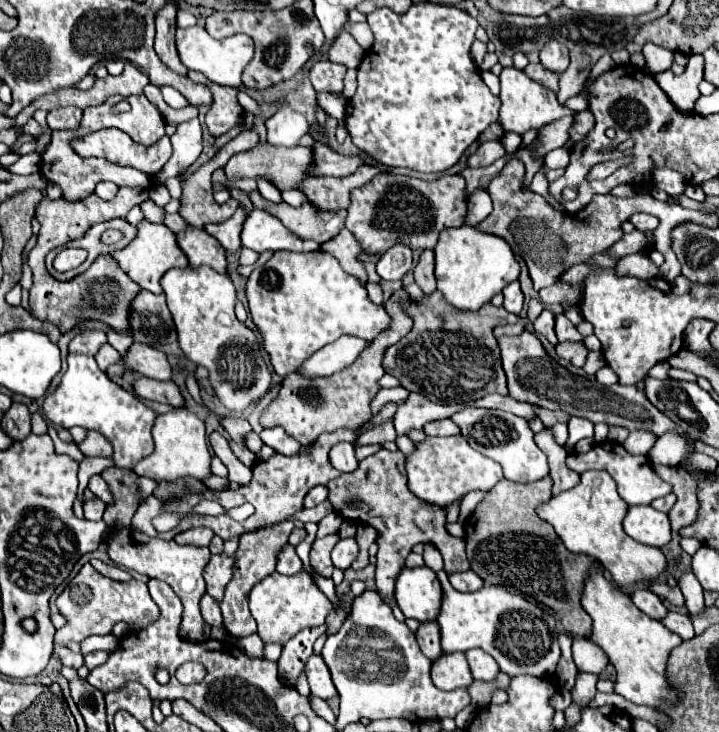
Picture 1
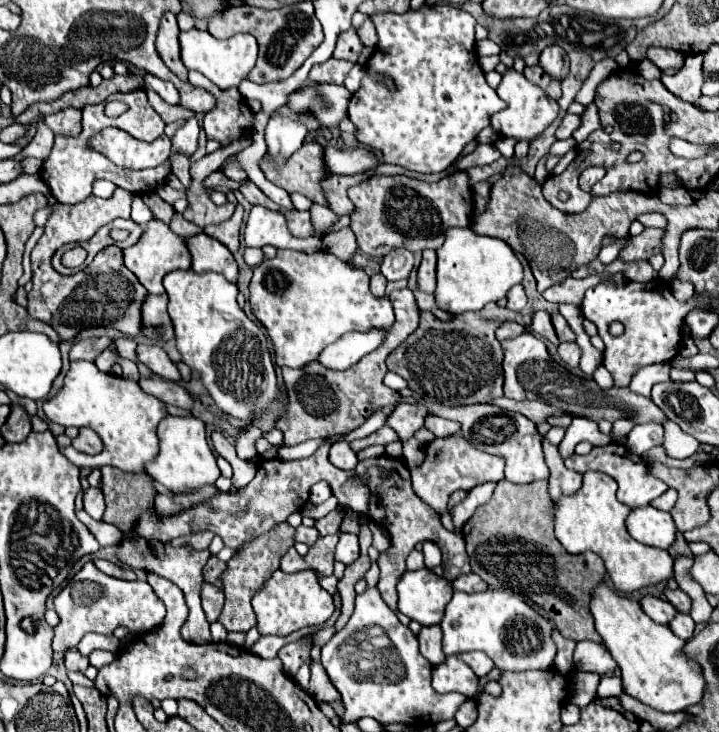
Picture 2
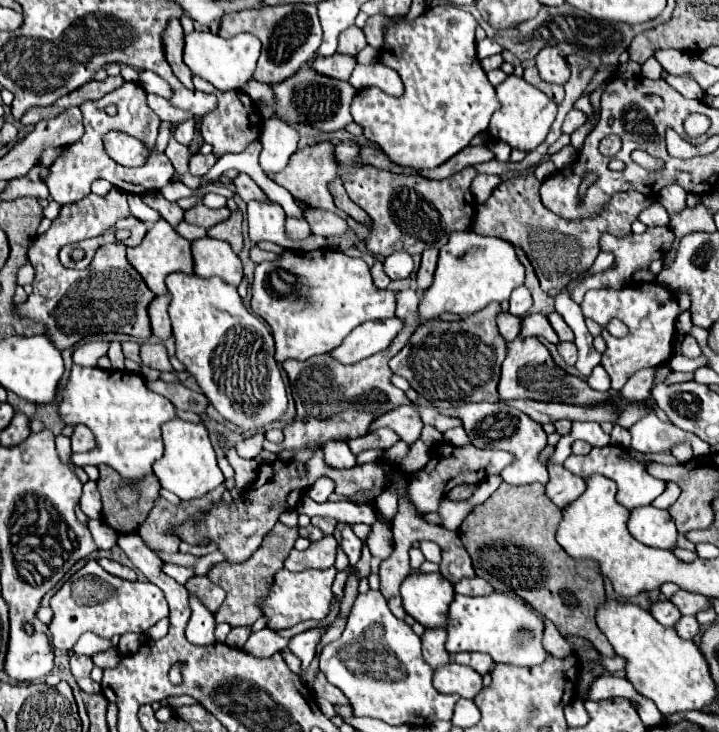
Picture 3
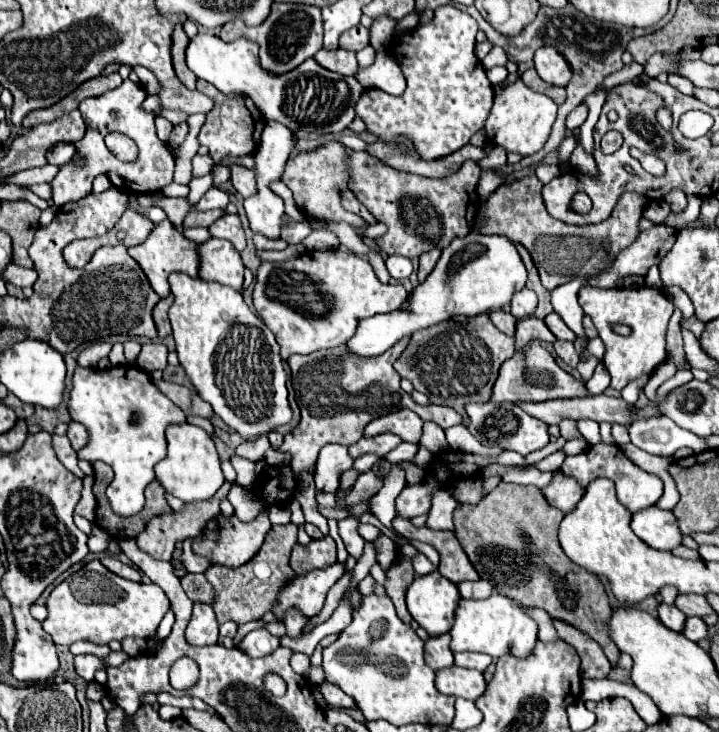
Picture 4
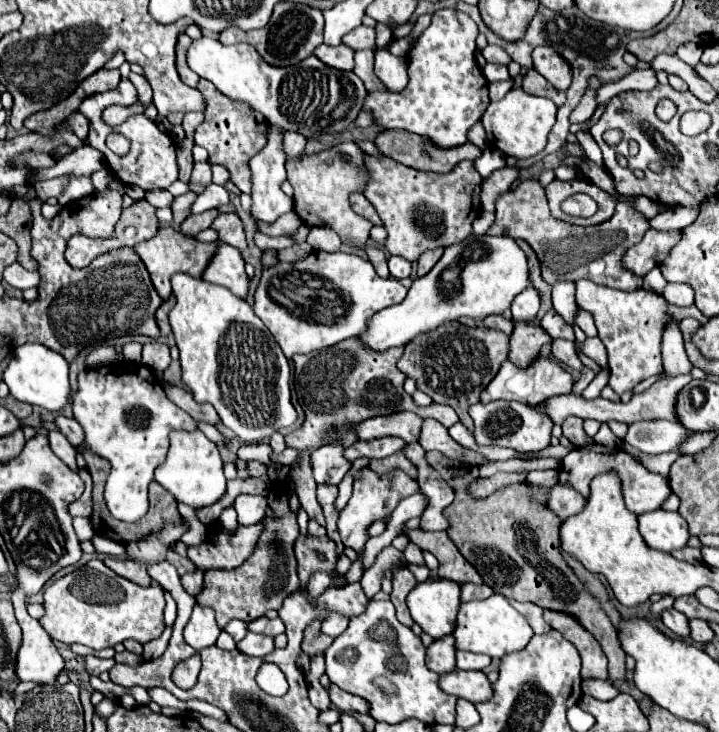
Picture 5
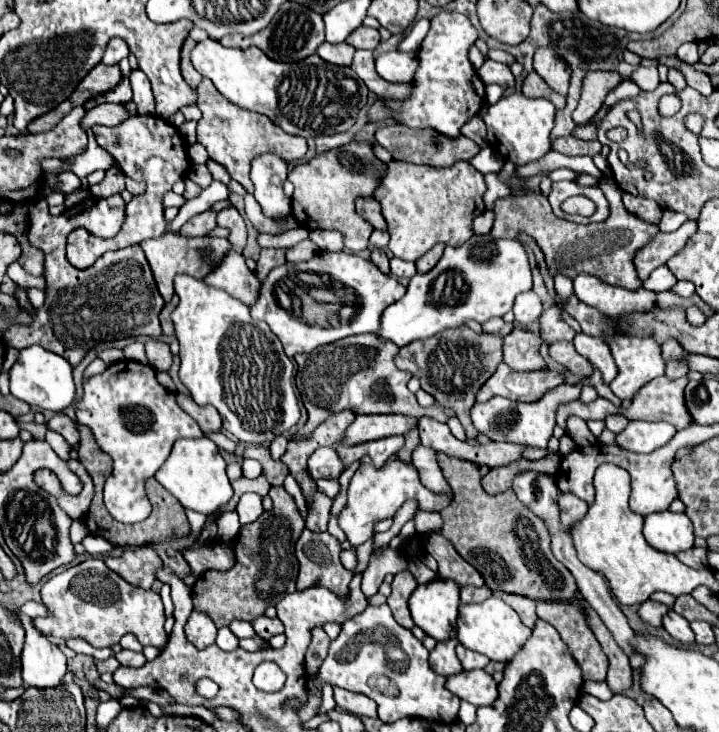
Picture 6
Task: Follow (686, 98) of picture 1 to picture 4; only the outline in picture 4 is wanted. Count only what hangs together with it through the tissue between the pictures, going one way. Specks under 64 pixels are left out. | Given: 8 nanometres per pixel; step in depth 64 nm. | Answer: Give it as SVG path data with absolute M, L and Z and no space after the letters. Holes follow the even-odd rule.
M670 74L670 76L668 76L668 84L674 86L674 88L676 88L678 92L682 92L682 94L692 94L692 82L690 82L688 78Z

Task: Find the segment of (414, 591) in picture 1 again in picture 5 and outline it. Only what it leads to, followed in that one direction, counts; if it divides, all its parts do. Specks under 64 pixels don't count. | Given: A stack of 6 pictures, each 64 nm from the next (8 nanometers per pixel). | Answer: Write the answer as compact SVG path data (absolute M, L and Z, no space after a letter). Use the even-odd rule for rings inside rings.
M432 574L426 582L414 586L406 602L414 622L434 640L454 632L460 606L460 586L456 582Z

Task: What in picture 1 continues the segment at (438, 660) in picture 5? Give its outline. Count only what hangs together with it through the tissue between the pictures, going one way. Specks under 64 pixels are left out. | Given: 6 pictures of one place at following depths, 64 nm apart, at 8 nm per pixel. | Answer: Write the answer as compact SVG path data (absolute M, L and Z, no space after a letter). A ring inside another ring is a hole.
M436 622L420 624L420 628L416 630L416 640L420 644L422 654L426 658L430 658L432 662L442 656L442 648L440 648L440 628L438 628Z

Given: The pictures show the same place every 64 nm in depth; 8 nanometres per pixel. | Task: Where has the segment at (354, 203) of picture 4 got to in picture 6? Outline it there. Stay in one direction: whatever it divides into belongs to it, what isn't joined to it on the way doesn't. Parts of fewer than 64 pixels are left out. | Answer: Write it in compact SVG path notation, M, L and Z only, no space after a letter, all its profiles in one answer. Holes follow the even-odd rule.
M360 198L356 202L356 208L362 214L362 218L368 220L376 230L386 230L388 224L386 224L386 220L382 216L382 206L374 198Z

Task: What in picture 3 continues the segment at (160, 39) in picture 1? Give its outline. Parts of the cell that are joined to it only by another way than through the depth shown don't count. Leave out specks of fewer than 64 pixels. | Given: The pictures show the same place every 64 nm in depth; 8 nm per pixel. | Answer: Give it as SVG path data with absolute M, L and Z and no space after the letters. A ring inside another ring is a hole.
M170 20L168 22L168 28L164 32L164 50L166 50L168 64L170 64L172 72L176 74L176 78L182 80L182 84L192 90L194 88L194 84L192 84L192 72L188 72L188 66L182 60L184 30L180 26L180 20Z

